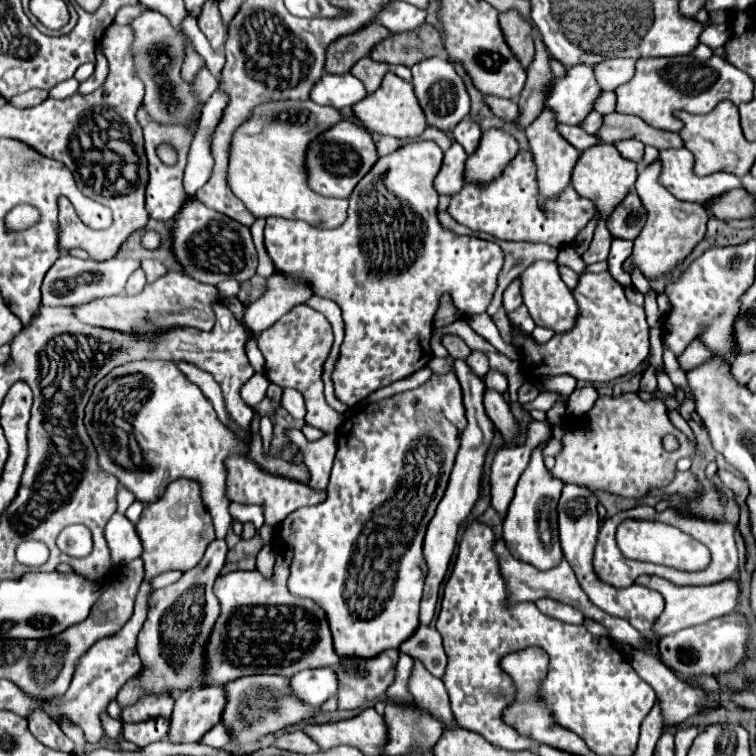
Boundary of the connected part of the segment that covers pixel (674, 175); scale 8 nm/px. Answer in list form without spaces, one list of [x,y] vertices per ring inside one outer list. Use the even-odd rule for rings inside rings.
[[[686,148],[660,150],[660,160],[662,160],[660,184],[666,186],[676,198],[686,202],[708,204],[726,194],[728,190],[742,186],[740,178],[736,178],[734,174],[716,172],[704,178],[696,176],[692,170],[694,158]]]

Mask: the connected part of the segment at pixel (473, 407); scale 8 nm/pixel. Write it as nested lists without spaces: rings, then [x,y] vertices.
[[[456,360],[454,362],[454,370],[458,376],[458,382],[462,386],[464,392],[464,406],[466,406],[466,418],[468,418],[468,426],[462,432],[462,446],[446,488],[446,494],[442,498],[442,502],[438,504],[438,510],[432,518],[432,522],[428,524],[426,530],[426,538],[424,538],[424,560],[428,566],[426,572],[426,584],[424,584],[424,596],[422,596],[422,624],[430,624],[434,618],[434,610],[436,610],[436,602],[438,602],[438,594],[440,594],[440,584],[448,572],[454,548],[456,548],[456,538],[458,538],[458,530],[460,530],[460,522],[470,514],[474,502],[478,500],[478,488],[480,488],[480,476],[482,476],[482,466],[484,466],[484,456],[486,450],[492,442],[494,436],[494,426],[492,420],[486,416],[484,404],[482,404],[482,396],[484,396],[484,382],[474,376],[470,372],[470,368],[466,366],[464,360]]]

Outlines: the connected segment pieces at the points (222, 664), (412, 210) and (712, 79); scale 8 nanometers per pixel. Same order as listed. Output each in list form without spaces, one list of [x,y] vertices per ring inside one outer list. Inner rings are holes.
[[[286,548],[278,554],[272,578],[264,578],[258,570],[236,570],[218,576],[214,594],[222,602],[222,614],[206,648],[206,678],[212,678],[210,682],[216,686],[250,674],[282,674],[290,678],[306,668],[338,664],[340,658],[334,652],[324,610],[310,598],[296,598],[286,586],[290,562],[292,550]]]
[[[416,140],[416,142],[410,142],[402,148],[398,148],[396,152],[388,154],[388,156],[382,156],[380,162],[374,164],[374,168],[362,178],[362,182],[358,182],[358,186],[354,188],[354,192],[350,194],[348,202],[350,202],[350,208],[348,208],[348,218],[346,222],[340,226],[340,228],[334,228],[334,230],[323,230],[320,228],[314,228],[314,226],[308,226],[306,222],[300,222],[300,220],[284,220],[284,218],[268,218],[266,220],[266,230],[264,230],[264,242],[266,242],[266,250],[268,250],[268,256],[272,258],[274,262],[274,268],[276,272],[296,280],[296,282],[304,282],[312,294],[316,296],[322,296],[322,298],[330,298],[334,300],[340,308],[342,308],[342,320],[344,320],[344,342],[340,346],[340,356],[334,364],[334,372],[332,372],[332,382],[334,382],[334,392],[336,392],[336,398],[340,402],[344,402],[348,408],[360,404],[364,398],[368,398],[374,390],[378,388],[384,388],[400,378],[406,378],[408,374],[414,374],[416,370],[424,368],[430,360],[432,360],[432,350],[430,350],[430,332],[432,332],[432,322],[434,322],[434,314],[438,312],[438,306],[440,306],[440,298],[444,294],[448,294],[452,298],[452,304],[454,308],[458,310],[458,314],[462,318],[470,318],[474,314],[482,314],[486,312],[486,308],[490,306],[492,302],[492,296],[494,296],[494,290],[498,286],[498,274],[502,270],[502,264],[504,264],[504,252],[500,250],[500,246],[496,242],[490,242],[490,240],[480,240],[476,236],[460,236],[460,234],[454,234],[450,230],[446,230],[440,220],[438,220],[438,194],[434,190],[434,178],[436,174],[440,172],[440,166],[442,166],[442,150],[434,144],[434,142],[426,142],[426,140]]]
[[[692,56],[642,58],[636,62],[634,78],[616,90],[616,110],[622,114],[640,116],[646,124],[660,130],[680,130],[684,124],[674,116],[676,110],[708,114],[720,100],[730,100],[736,106],[742,102],[750,102],[752,90],[752,78],[736,66],[730,66],[730,62],[720,56],[712,56],[704,62]]]

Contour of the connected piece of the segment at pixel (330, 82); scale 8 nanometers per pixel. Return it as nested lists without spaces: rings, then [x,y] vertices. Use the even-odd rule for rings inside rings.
[[[324,74],[320,78],[320,82],[312,88],[312,102],[322,104],[322,106],[334,106],[338,110],[342,108],[350,108],[356,102],[360,102],[362,98],[366,98],[366,88],[364,84],[352,76],[352,74],[342,74],[342,76],[334,76],[334,74]]]

